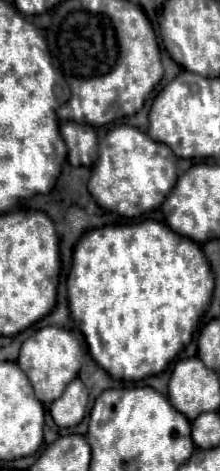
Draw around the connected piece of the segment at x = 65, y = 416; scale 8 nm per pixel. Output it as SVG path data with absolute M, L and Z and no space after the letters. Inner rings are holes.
M76 377L74 381L68 383L62 397L58 397L50 405L50 415L58 427L72 427L84 419L86 405L88 405L88 389Z

